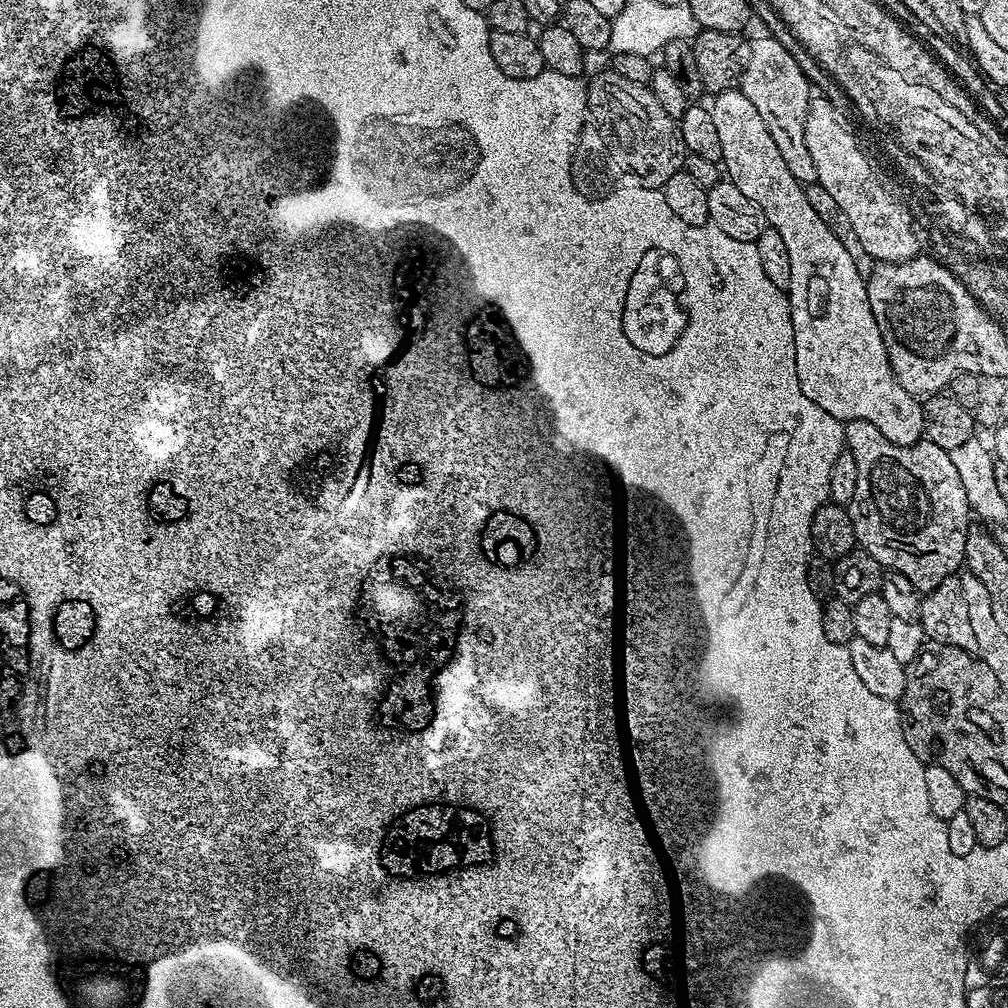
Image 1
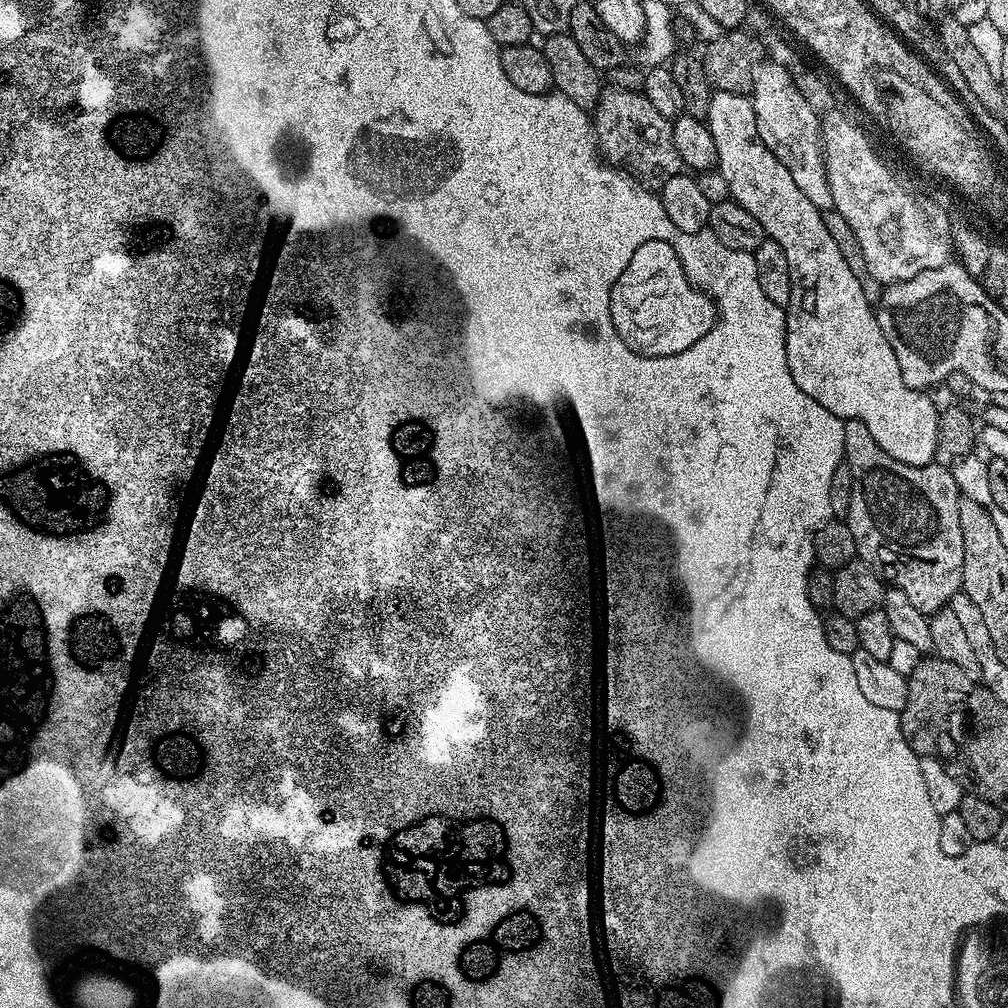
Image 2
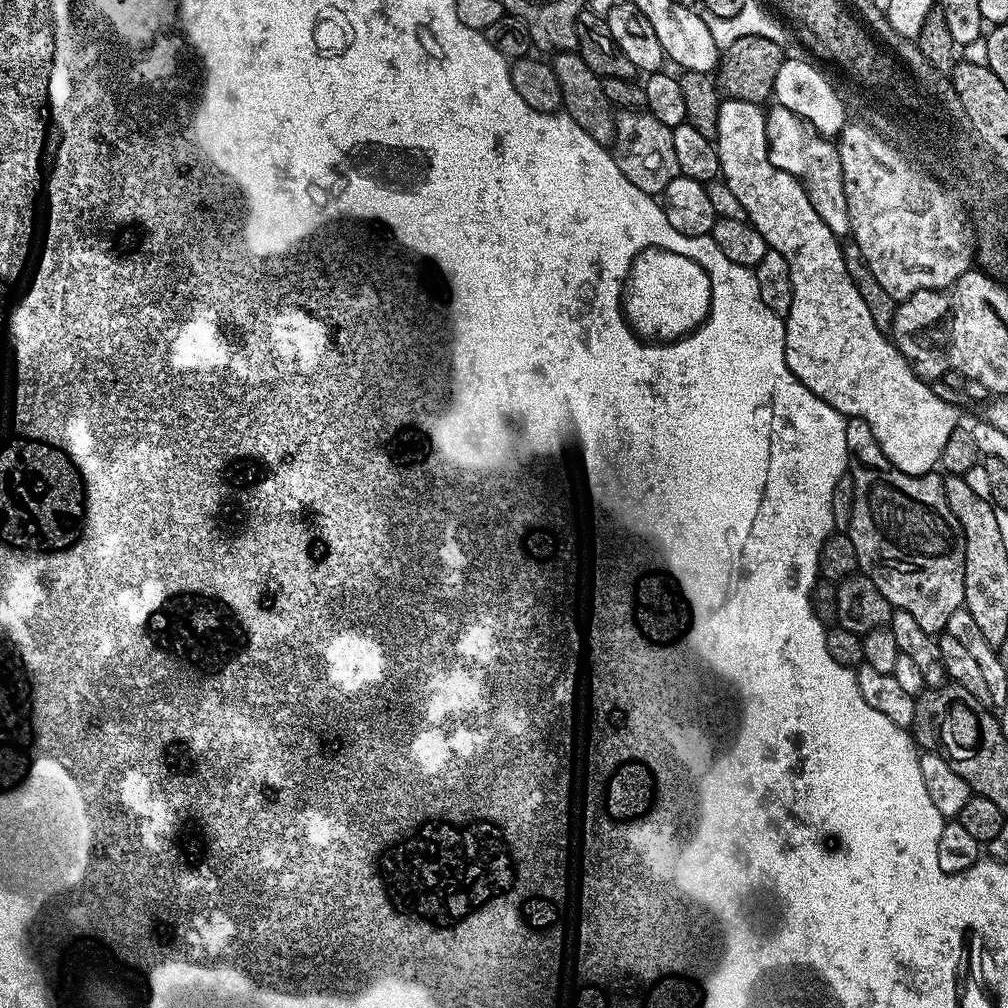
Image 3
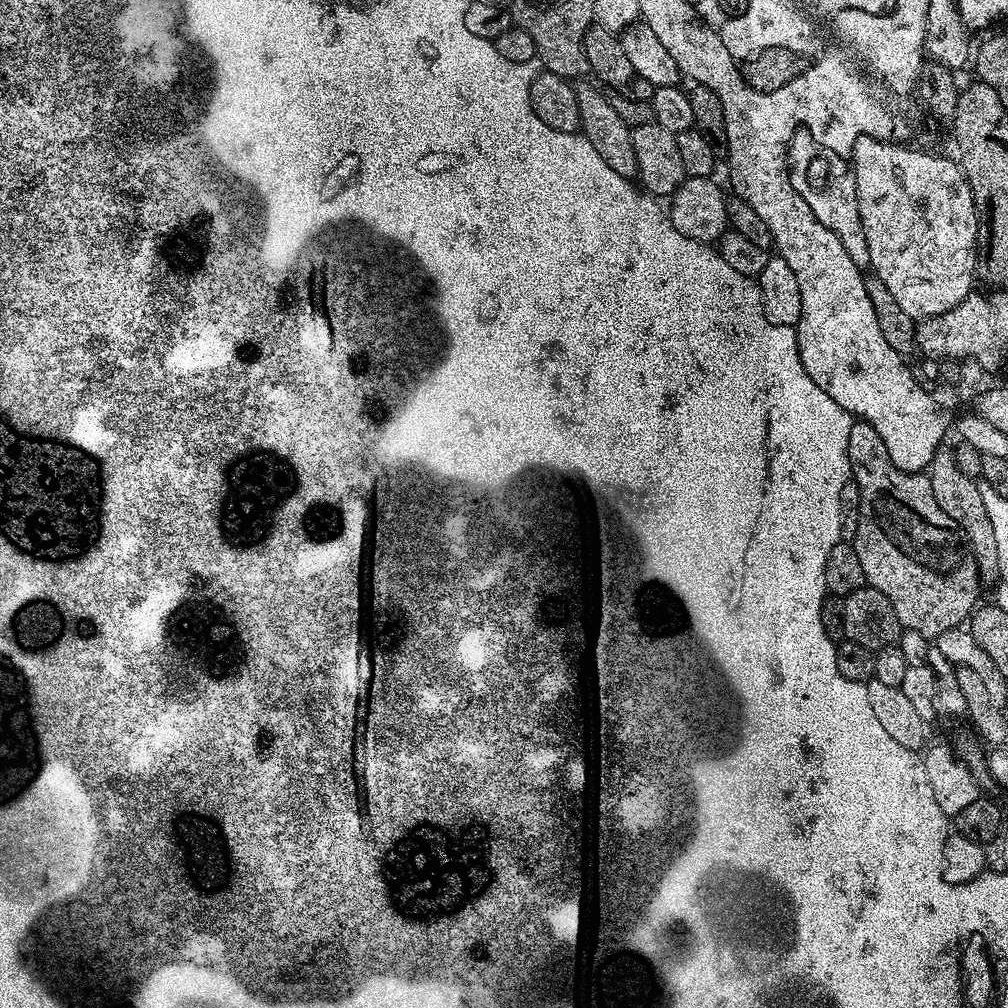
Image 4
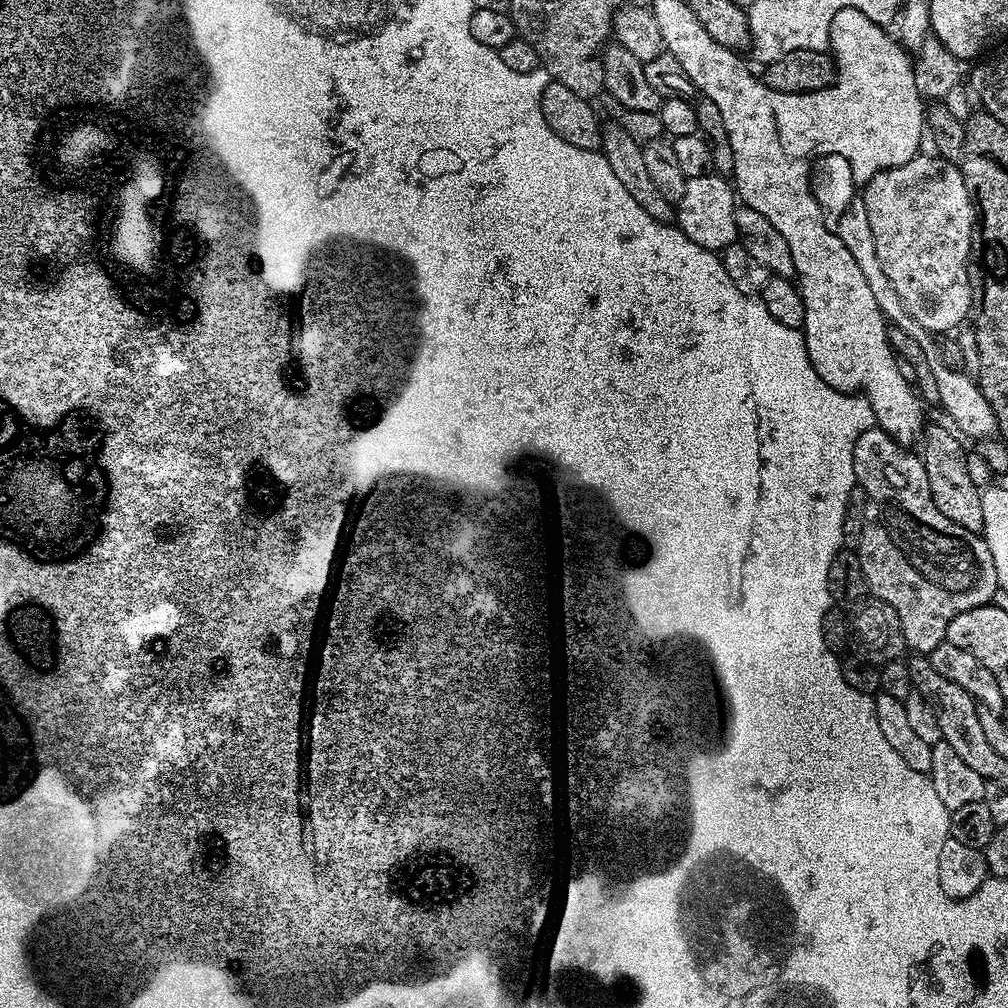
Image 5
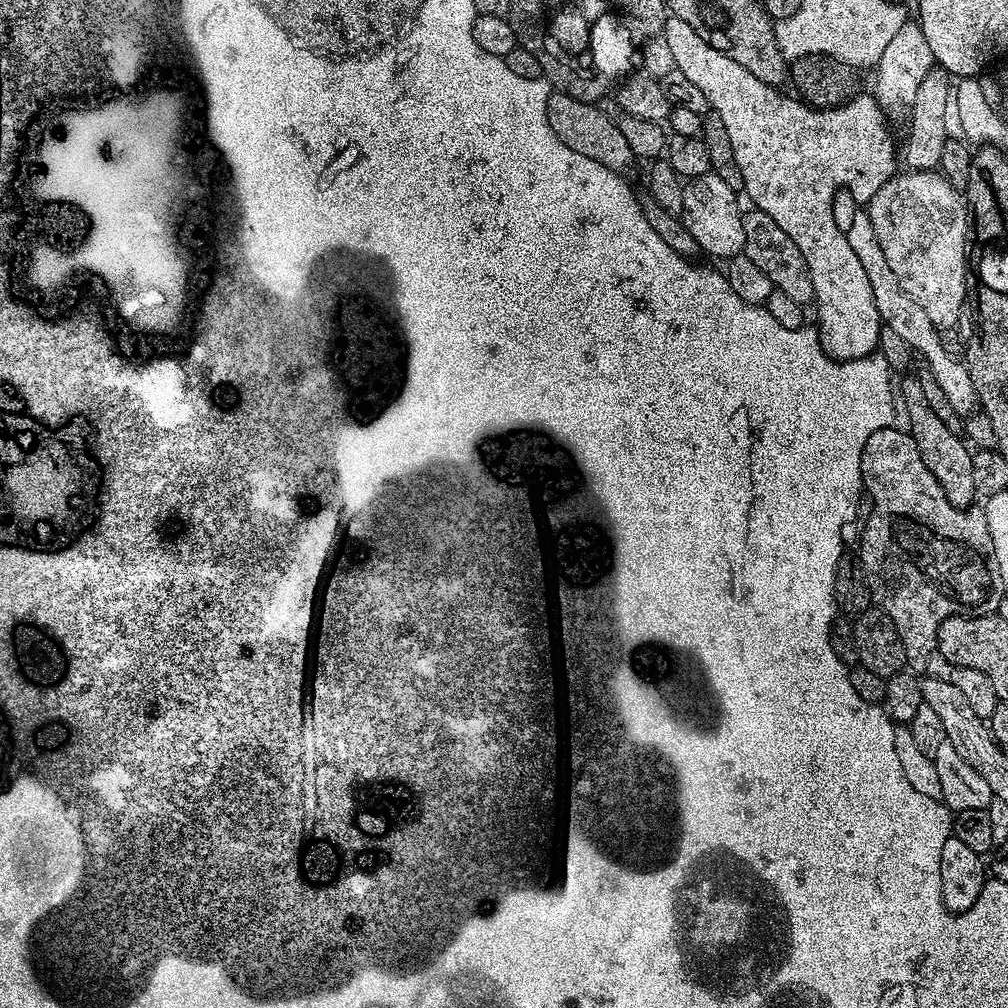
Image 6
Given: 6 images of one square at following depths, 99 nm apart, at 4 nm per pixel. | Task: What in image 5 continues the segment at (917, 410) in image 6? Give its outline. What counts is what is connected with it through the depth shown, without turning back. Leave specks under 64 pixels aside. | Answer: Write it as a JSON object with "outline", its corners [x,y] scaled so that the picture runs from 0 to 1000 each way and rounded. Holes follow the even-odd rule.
{"outline":[[[922,420],[915,430],[917,445],[912,445],[911,451],[919,462],[923,490],[927,494],[927,502],[931,502],[931,506],[935,506],[942,518],[963,528],[975,529],[973,485],[968,484],[966,478],[962,478],[962,470],[958,470],[960,448],[952,441],[953,434],[943,424],[940,425]]]}

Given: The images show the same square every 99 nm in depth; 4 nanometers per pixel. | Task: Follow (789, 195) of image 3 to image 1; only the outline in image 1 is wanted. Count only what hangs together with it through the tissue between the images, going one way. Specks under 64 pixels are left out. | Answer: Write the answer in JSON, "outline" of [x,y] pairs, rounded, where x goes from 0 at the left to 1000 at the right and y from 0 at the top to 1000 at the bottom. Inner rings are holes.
{"outline":[[[727,89],[713,92],[712,99],[717,170],[721,178],[732,185],[740,196],[744,196],[744,200],[754,205],[761,225],[772,228],[776,240],[780,240],[780,252],[784,252],[784,280],[780,293],[788,327],[788,359],[796,391],[800,391],[807,403],[819,407],[819,411],[830,419],[863,419],[863,423],[867,423],[880,437],[891,442],[913,439],[917,433],[917,406],[914,398],[895,387],[889,378],[875,331],[871,331],[871,319],[867,319],[867,308],[863,308],[858,275],[851,272],[851,264],[847,264],[835,240],[823,232],[823,224],[819,224],[819,220],[815,220],[815,216],[812,216],[812,211],[804,205],[798,191],[799,184],[793,183],[788,173],[784,173],[776,158],[776,149],[768,145],[768,137],[764,137],[764,129],[760,129],[760,121],[756,121],[752,109],[748,109],[744,97],[740,97],[736,90]]]}

